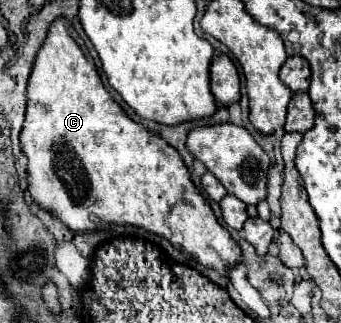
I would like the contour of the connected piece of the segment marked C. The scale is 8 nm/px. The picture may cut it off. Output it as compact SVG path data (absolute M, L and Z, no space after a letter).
M57 17L51 25L49 25L49 31L47 31L47 39L43 41L39 53L37 53L37 59L33 63L33 71L29 75L29 83L27 83L27 111L25 111L25 123L23 123L23 131L21 131L21 151L27 155L27 183L29 183L29 193L33 195L33 199L49 209L55 217L59 217L69 229L73 231L95 231L97 229L97 223L123 223L123 225L137 225L137 227L145 227L165 239L169 239L175 247L179 247L181 251L189 253L191 257L199 259L205 267L211 267L211 269L217 269L221 275L225 275L229 271L231 265L239 263L239 257L241 257L241 249L237 247L237 243L231 239L231 235L227 233L225 227L219 225L217 217L213 215L211 211L211 205L207 203L207 199L199 193L199 189L193 185L191 181L191 175L189 175L189 169L185 167L181 155L167 143L163 141L161 137L149 133L143 125L135 125L133 119L129 119L123 109L109 97L107 89L103 87L101 79L99 79L99 73L95 69L95 63L93 59L85 53L83 49L83 41L79 39L77 31L73 29L71 21L67 17Z

